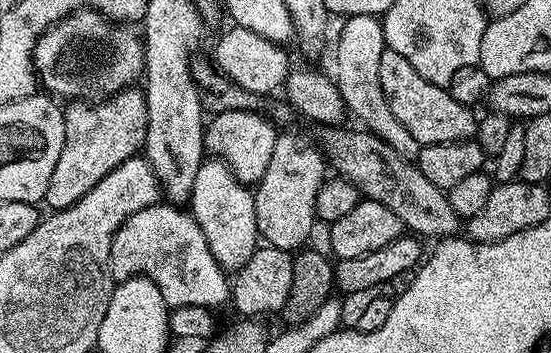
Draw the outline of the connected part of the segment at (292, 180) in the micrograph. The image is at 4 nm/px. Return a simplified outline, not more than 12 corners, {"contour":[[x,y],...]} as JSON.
{"contour":[[277,135],[255,185],[256,231],[283,252],[309,243],[326,156]]}

